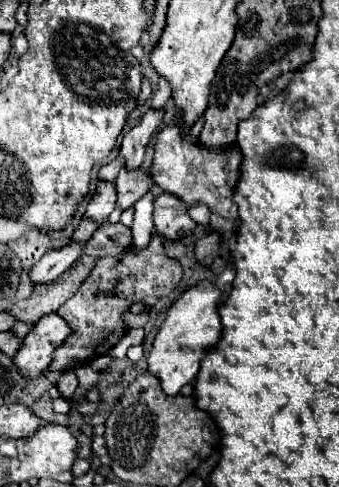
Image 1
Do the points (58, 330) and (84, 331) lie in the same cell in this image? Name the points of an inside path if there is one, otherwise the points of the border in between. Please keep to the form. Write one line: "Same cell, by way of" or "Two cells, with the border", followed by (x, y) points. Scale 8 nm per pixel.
Two cells, with the border (48, 369), (53, 361), (55, 350), (59, 346), (63, 346), (64, 341), (72, 334), (72, 326), (57, 313)

